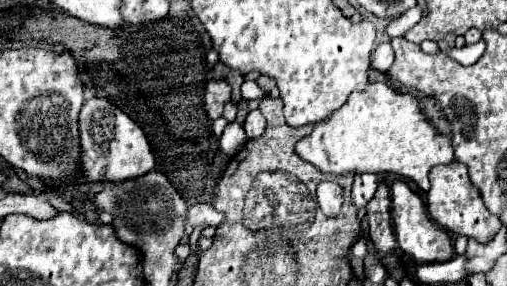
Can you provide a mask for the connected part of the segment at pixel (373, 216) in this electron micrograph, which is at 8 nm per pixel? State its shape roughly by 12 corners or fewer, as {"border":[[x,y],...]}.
{"border":[[389,187],[367,203],[369,237],[381,255],[397,249]]}

